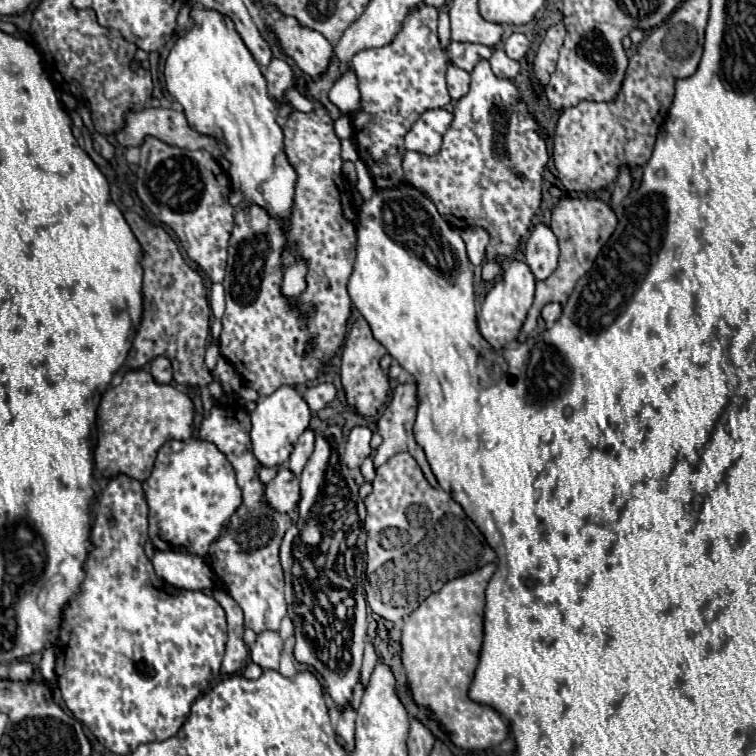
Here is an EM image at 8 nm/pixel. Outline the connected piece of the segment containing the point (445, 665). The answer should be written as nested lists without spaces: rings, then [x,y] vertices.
[[[487,564],[471,574],[443,584],[439,592],[431,594],[405,620],[401,636],[401,660],[415,702],[435,714],[445,730],[451,732],[455,746],[473,752],[493,748],[509,736],[509,726],[507,722],[503,724],[503,718],[497,710],[485,704],[477,704],[467,696],[483,644],[485,588],[495,568],[495,564]]]

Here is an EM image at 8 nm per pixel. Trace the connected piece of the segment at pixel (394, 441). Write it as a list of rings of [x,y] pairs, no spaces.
[[[415,382],[399,384],[399,386],[393,390],[393,396],[391,396],[389,404],[385,406],[385,410],[381,412],[381,416],[379,416],[379,420],[377,420],[377,432],[381,434],[383,444],[381,444],[381,446],[377,448],[377,452],[373,454],[373,464],[375,464],[375,468],[377,468],[377,466],[385,464],[385,462],[387,462],[393,454],[399,454],[399,452],[409,452],[409,454],[415,458],[415,462],[419,464],[419,468],[423,470],[423,474],[425,474],[427,482],[429,482],[433,488],[437,488],[439,484],[437,484],[437,480],[435,480],[433,472],[431,472],[431,468],[429,468],[429,464],[427,464],[427,460],[425,460],[425,452],[419,448],[419,444],[415,444],[415,438],[413,438],[413,422],[415,422],[415,412],[417,412]]]

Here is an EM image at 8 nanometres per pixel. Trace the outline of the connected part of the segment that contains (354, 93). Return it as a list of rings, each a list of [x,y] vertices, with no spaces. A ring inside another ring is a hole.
[[[353,72],[343,74],[331,88],[329,100],[343,112],[351,114],[355,108],[359,108],[359,90],[357,90],[357,80]]]

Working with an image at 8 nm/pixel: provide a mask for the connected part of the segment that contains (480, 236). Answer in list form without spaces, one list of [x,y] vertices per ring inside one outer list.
[[[473,226],[473,228],[465,228],[461,232],[465,244],[467,244],[467,254],[469,254],[469,260],[471,264],[479,266],[483,264],[485,260],[485,248],[489,244],[489,234],[485,228],[479,228],[479,226]]]

